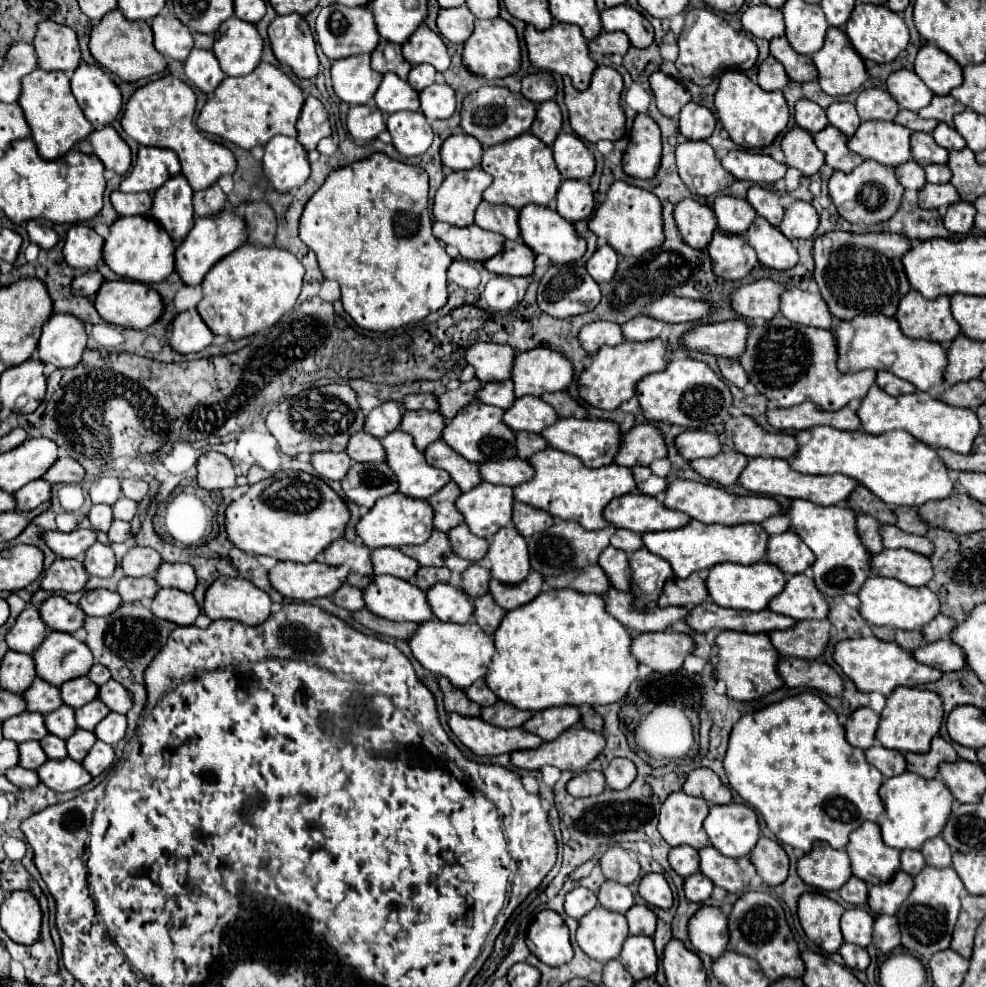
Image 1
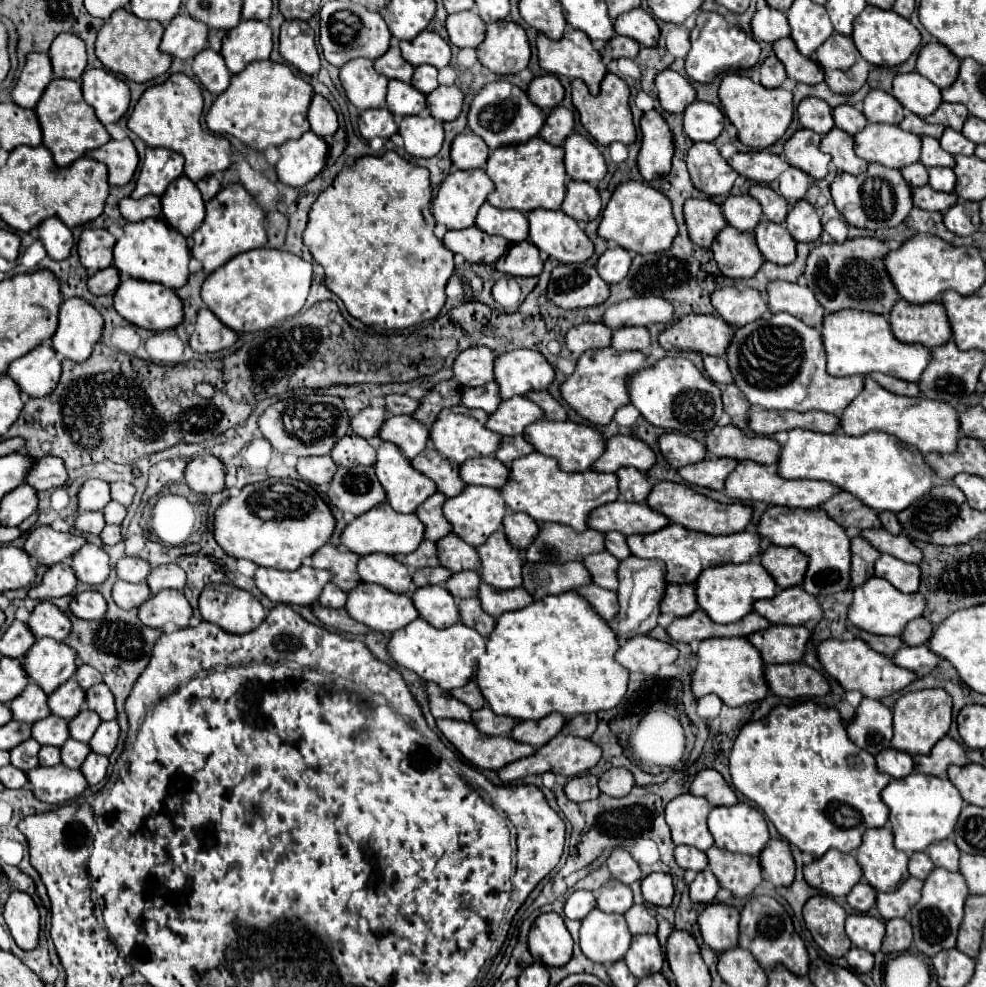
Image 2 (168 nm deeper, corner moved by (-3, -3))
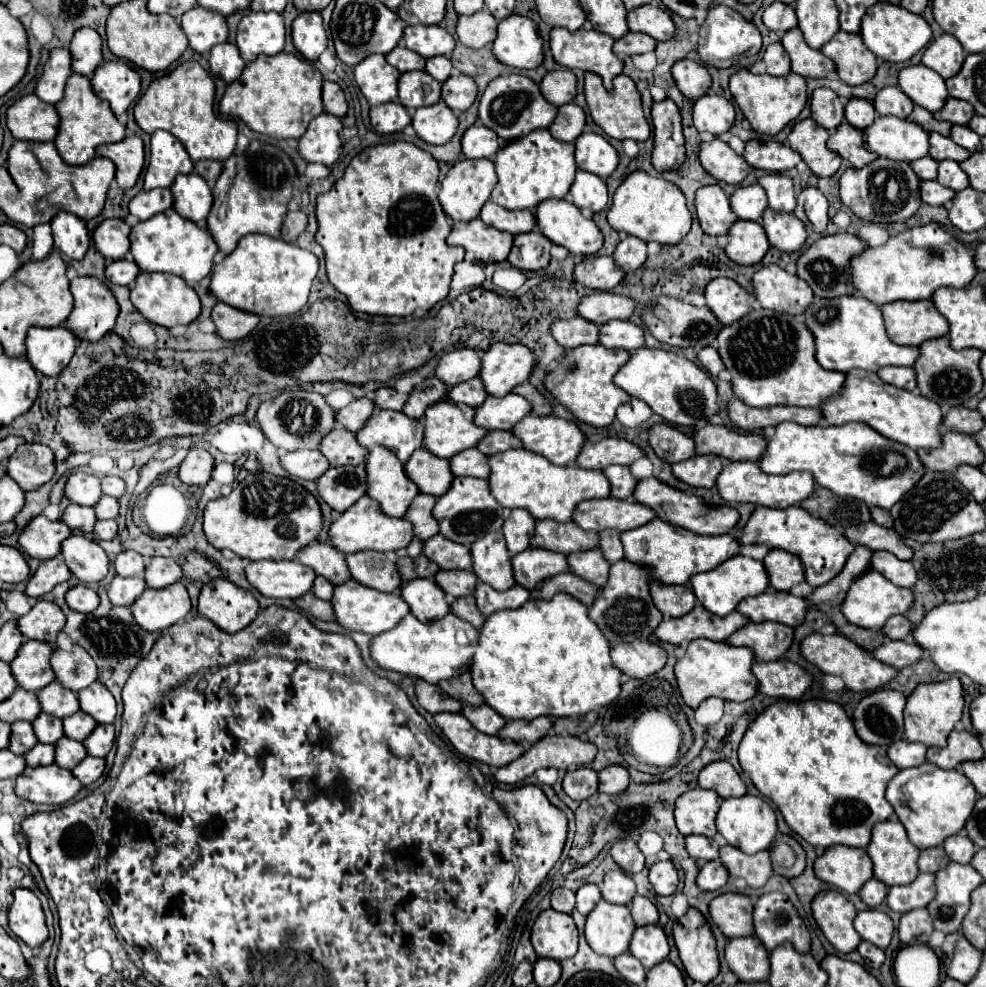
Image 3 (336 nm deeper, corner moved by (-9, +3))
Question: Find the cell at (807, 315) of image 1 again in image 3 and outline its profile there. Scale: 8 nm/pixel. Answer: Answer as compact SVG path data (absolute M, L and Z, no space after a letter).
M766 265L752 275L754 297L764 309L800 315L814 299L806 281L786 273L778 265Z

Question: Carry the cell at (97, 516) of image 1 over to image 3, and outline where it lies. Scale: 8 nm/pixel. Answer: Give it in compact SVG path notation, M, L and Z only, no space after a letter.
M72 503L66 507L62 521L66 521L66 525L70 529L80 529L80 531L90 533L96 523L96 513L94 513L94 507L82 507L82 505Z

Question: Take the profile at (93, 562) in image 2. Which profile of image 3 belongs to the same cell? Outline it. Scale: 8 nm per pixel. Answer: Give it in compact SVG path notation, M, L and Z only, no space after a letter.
M70 535L68 539L62 541L62 555L64 563L72 571L74 577L80 581L102 581L108 573L108 557L104 549L86 537L80 535Z

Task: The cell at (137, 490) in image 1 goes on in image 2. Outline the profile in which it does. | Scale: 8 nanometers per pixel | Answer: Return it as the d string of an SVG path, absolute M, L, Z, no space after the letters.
M124 481L110 483L110 495L112 495L112 499L122 503L122 505L126 505L126 507L132 505L134 493L136 493L136 487L130 487L130 483L124 483Z

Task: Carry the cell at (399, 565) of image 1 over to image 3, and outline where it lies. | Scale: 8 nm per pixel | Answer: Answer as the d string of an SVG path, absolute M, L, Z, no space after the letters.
M358 551L352 555L346 555L346 563L352 579L372 589L384 591L384 593L398 593L402 585L396 563L388 561L384 553Z

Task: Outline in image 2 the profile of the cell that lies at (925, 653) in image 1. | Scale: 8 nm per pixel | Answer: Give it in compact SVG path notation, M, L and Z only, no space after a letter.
M918 645L918 647L902 647L896 655L894 655L894 663L900 667L906 667L914 673L928 675L934 667L938 667L938 663L944 659L938 659L938 655L934 655L926 645Z

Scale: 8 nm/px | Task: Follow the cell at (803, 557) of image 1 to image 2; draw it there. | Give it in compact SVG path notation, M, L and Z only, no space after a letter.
M770 545L762 555L762 567L774 577L778 587L786 589L792 585L802 585L808 559L796 547Z

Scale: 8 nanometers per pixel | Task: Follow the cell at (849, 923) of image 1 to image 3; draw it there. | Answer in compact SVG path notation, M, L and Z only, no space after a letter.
M878 909L860 911L854 919L854 929L860 933L864 941L870 941L880 949L886 949L894 935L892 919Z

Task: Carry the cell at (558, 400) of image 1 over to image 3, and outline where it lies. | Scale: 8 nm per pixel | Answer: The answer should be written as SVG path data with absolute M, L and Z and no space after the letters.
M528 381L516 385L516 389L512 389L512 391L522 395L532 405L532 413L536 413L536 415L550 415L552 413L552 405Z

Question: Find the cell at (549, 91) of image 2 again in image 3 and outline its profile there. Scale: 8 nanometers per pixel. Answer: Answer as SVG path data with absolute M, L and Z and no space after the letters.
M556 69L544 75L540 83L542 95L556 107L562 107L576 97L576 75L570 69Z

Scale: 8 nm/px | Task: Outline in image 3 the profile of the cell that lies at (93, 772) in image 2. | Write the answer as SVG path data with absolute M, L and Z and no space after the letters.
M84 757L74 769L72 773L76 775L76 779L80 779L82 785L90 785L94 783L102 773L104 773L104 759L98 757Z

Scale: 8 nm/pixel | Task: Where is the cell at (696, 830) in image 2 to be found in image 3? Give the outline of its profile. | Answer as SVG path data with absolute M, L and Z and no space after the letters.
M692 789L676 801L676 823L678 831L686 835L716 835L716 813L720 809L720 797L712 789Z

